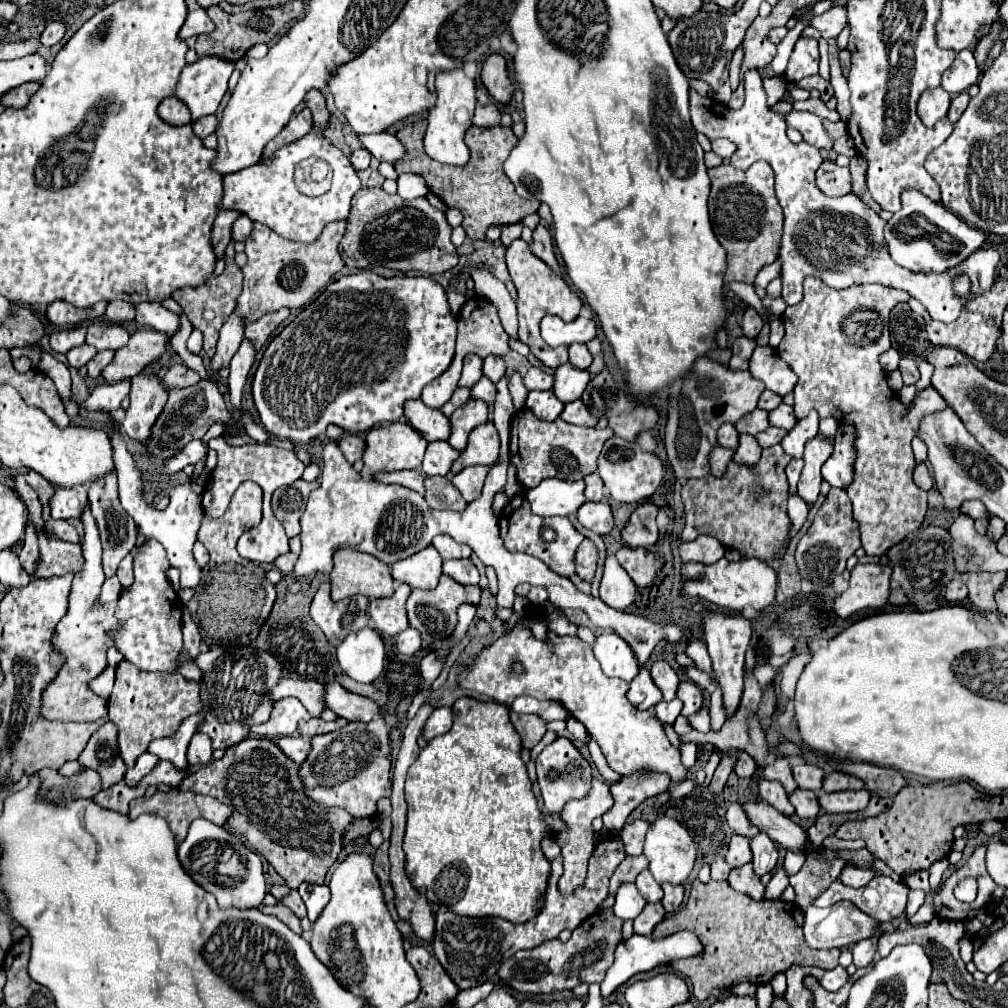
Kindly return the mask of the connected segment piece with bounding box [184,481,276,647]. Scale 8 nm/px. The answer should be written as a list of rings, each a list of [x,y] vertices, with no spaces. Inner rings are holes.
[[[244,481],[226,513],[218,519],[208,515],[202,517],[198,529],[198,541],[208,549],[210,561],[202,567],[202,583],[194,589],[194,597],[184,605],[190,611],[192,621],[198,625],[202,641],[208,647],[244,647],[250,645],[264,621],[268,619],[272,605],[276,601],[276,587],[266,579],[266,571],[252,561],[246,561],[236,551],[236,541],[240,535],[256,527],[262,519],[262,489],[254,481]]]

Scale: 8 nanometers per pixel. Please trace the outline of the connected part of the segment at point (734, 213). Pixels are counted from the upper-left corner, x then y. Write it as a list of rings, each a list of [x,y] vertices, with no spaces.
[[[758,161],[746,171],[740,171],[732,165],[718,165],[718,167],[708,169],[708,177],[710,177],[710,185],[712,185],[712,191],[708,197],[710,221],[712,221],[712,229],[714,229],[716,239],[726,249],[724,285],[728,285],[732,281],[744,281],[744,283],[752,285],[758,271],[764,265],[774,263],[778,257],[778,251],[780,251],[784,217],[782,217],[782,207],[778,205],[776,195],[774,195],[774,173],[766,161]]]

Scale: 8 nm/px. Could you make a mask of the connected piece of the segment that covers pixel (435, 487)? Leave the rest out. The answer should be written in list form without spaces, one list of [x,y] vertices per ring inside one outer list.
[[[424,477],[424,499],[432,509],[466,509],[466,501],[454,489],[454,485],[446,485],[446,477]]]

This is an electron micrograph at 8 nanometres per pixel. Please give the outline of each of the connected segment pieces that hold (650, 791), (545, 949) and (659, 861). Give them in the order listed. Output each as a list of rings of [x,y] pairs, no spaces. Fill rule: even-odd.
[[[644,771],[634,775],[622,775],[620,781],[610,785],[614,805],[608,813],[602,815],[604,827],[614,831],[622,829],[628,815],[648,797],[664,793],[670,787],[670,777],[658,771]]]
[[[604,909],[588,917],[582,925],[572,931],[572,937],[562,943],[560,939],[544,941],[534,949],[518,951],[514,957],[504,961],[498,969],[498,977],[508,981],[520,993],[552,993],[552,991],[572,991],[580,983],[600,983],[606,969],[614,961],[614,951],[622,943],[622,919],[618,919],[612,909]]]
[[[662,817],[658,821],[654,821],[650,825],[650,831],[646,833],[646,841],[644,841],[644,855],[650,861],[648,869],[654,875],[654,879],[658,883],[684,883],[686,877],[690,875],[692,867],[694,867],[694,859],[696,859],[696,847],[694,841],[690,837],[690,833],[676,821],[676,819],[668,819]]]

